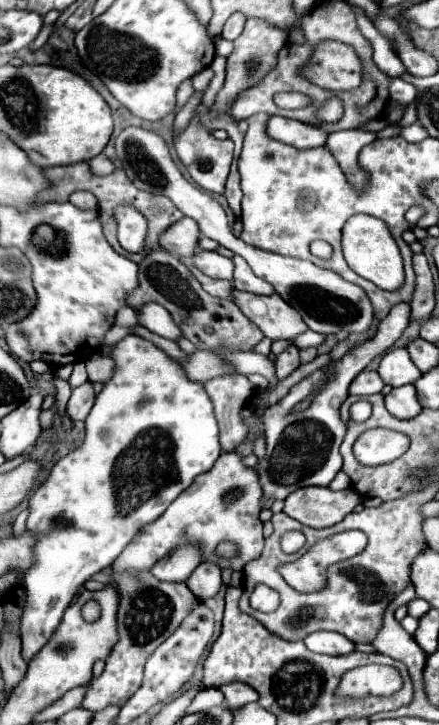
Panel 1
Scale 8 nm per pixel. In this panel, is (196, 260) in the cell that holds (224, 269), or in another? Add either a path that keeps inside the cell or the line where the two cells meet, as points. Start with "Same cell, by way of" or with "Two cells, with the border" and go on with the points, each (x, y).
Same cell, by way of (210, 262)

